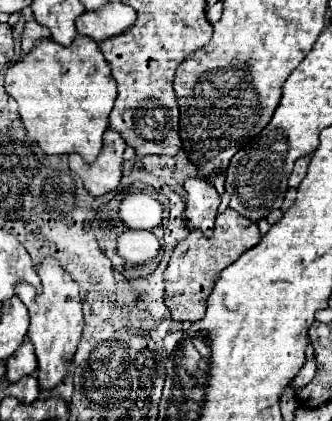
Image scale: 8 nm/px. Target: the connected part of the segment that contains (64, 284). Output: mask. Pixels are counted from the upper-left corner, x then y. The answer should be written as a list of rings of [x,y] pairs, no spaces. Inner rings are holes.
[[[47,258],[39,268],[37,274],[43,284],[43,292],[37,294],[29,284],[17,284],[17,296],[27,306],[31,324],[29,324],[29,338],[35,346],[37,356],[37,380],[43,390],[53,390],[67,374],[69,364],[77,352],[77,344],[81,340],[83,330],[83,314],[81,314],[81,298],[77,282],[63,272],[57,260]]]

